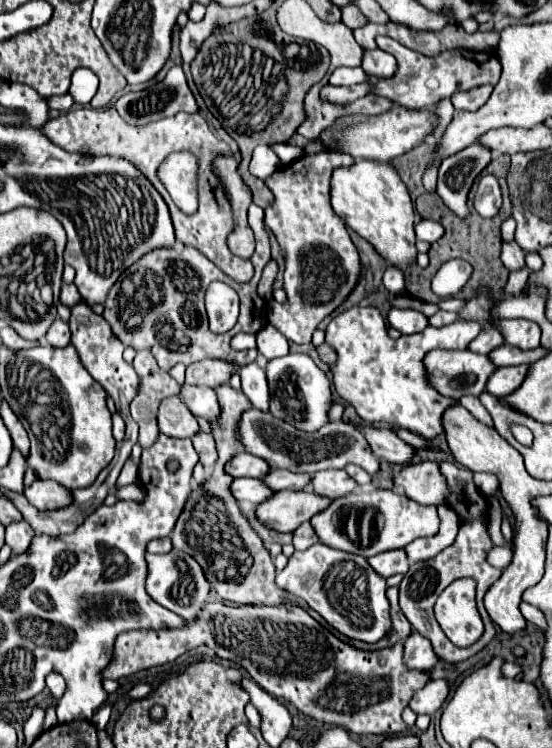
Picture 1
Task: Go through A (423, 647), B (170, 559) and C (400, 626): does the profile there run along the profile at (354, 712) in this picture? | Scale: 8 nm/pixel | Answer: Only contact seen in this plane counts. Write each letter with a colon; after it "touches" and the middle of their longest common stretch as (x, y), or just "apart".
A: touches (406, 666)
B: touches (199, 615)
C: touches (394, 644)

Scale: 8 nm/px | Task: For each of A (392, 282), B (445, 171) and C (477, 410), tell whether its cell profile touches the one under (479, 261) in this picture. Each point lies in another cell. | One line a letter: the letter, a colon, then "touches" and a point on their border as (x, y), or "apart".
A: touches (404, 285)
B: touches (449, 209)
C: apart

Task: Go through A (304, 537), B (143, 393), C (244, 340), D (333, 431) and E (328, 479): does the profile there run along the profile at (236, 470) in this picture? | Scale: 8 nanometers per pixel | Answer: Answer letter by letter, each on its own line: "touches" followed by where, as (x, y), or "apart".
A: apart
B: apart
C: apart
D: touches (257, 456)
E: apart

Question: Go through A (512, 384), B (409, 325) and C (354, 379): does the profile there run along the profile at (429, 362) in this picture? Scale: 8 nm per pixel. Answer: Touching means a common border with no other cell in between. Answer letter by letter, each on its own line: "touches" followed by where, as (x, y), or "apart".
A: touches (488, 378)
B: apart
C: touches (425, 371)

